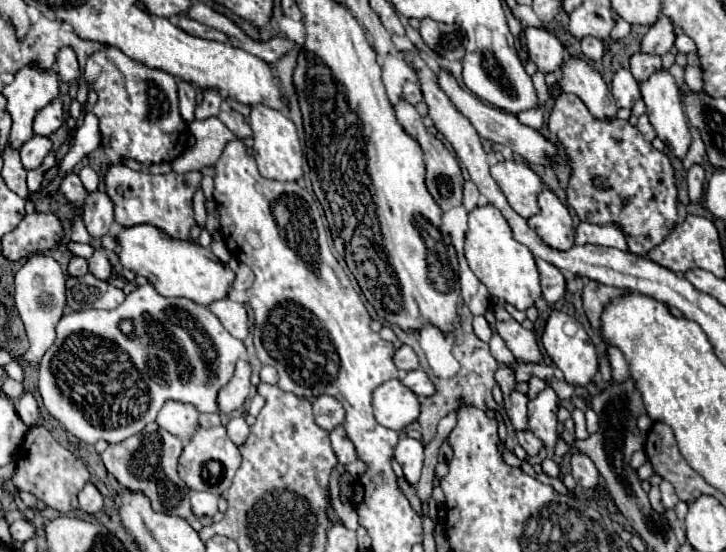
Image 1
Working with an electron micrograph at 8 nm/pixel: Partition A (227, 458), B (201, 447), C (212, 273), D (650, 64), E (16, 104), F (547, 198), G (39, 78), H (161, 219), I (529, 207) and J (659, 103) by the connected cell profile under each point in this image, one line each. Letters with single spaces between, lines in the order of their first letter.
A B
C
D
E G
F
H
I
J

